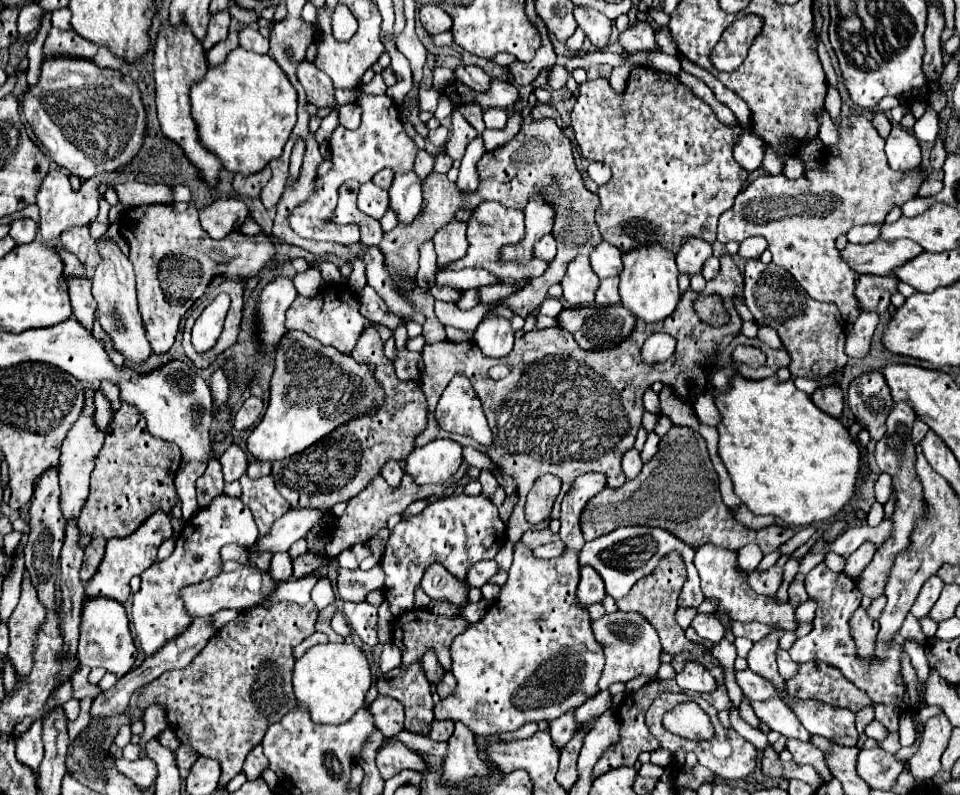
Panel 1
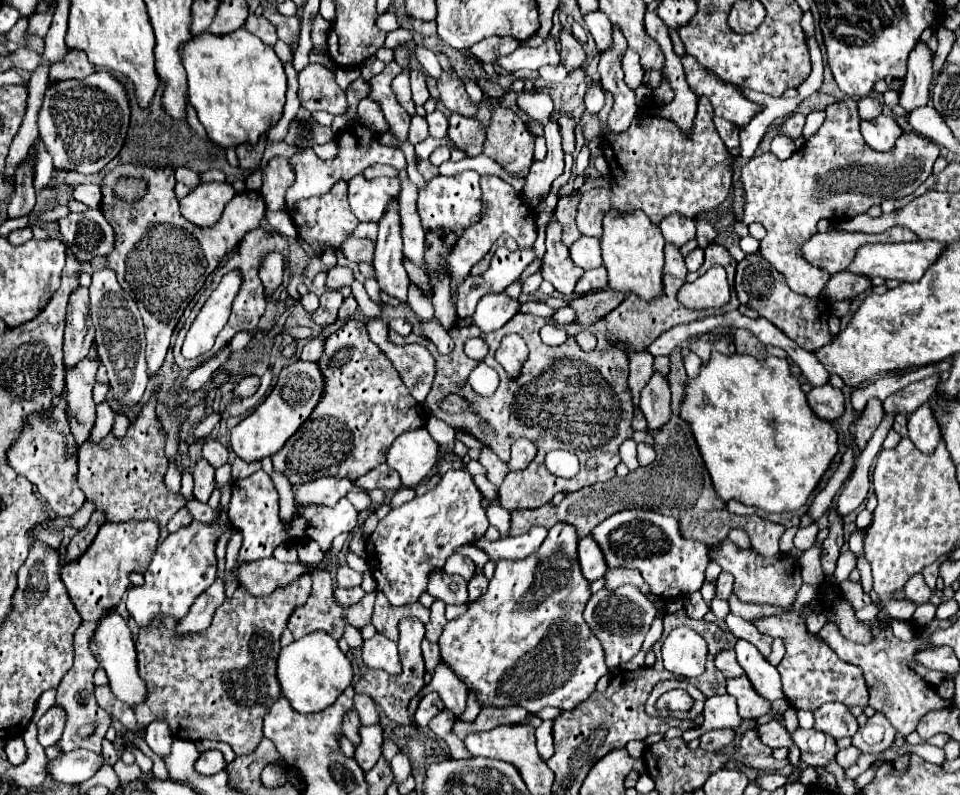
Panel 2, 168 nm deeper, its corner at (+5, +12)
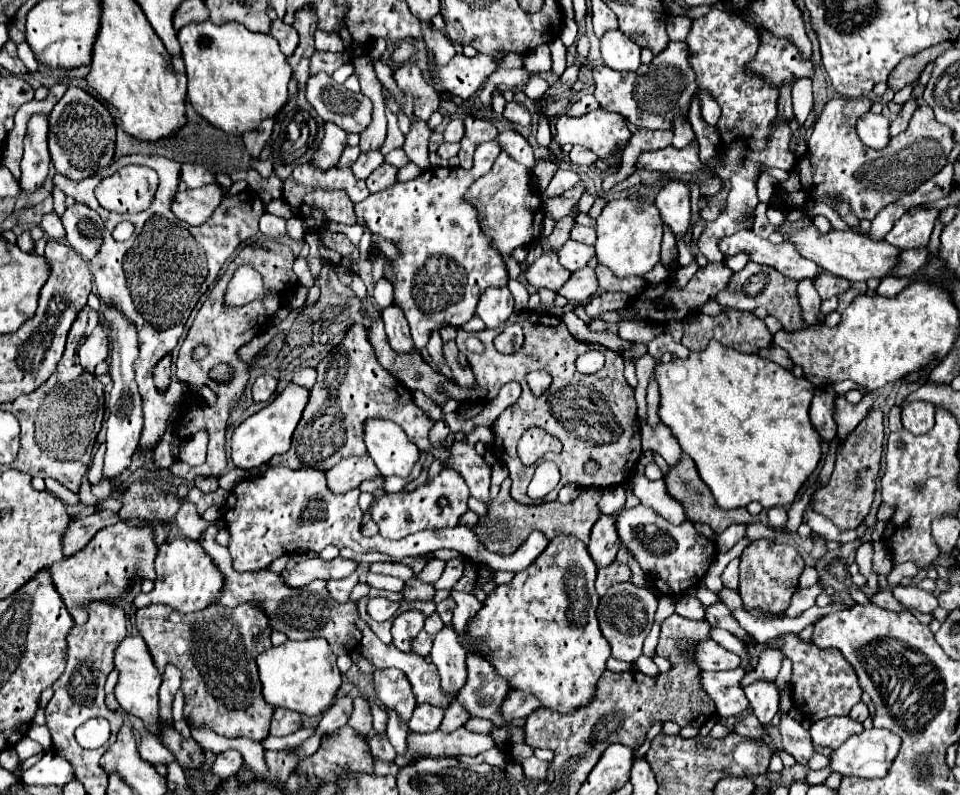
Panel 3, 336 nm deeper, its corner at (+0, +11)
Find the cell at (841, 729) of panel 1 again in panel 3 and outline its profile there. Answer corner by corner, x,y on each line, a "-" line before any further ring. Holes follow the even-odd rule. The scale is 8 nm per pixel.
849,715
847,717
825,717
811,725
811,737
815,745
833,747
833,749
843,745
847,737
861,733
861,731
863,731
863,725
853,721

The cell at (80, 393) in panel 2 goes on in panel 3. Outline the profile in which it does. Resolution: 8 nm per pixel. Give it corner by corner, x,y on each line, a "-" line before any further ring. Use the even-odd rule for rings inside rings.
97,327
85,339
85,343
79,347
79,361
81,361
83,369
93,375
95,367
99,363
107,361
107,357
109,357
109,337
107,337
107,333
101,327

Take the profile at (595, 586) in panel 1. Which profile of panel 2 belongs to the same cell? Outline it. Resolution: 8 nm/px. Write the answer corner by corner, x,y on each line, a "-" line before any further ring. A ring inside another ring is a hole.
586,536
580,540
578,556
580,556
582,574
586,576
586,580
594,582
606,574
606,570
608,570
606,560
602,556
602,550
598,548
598,542
592,536

